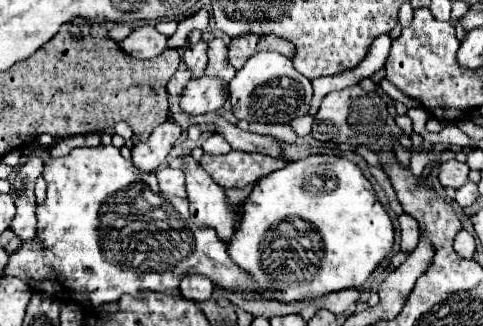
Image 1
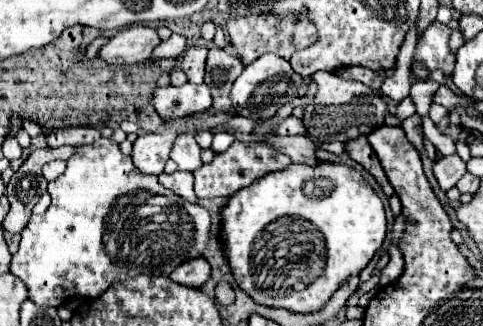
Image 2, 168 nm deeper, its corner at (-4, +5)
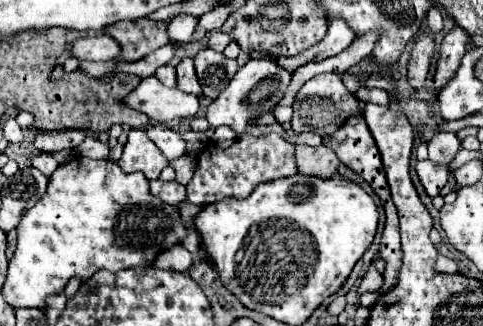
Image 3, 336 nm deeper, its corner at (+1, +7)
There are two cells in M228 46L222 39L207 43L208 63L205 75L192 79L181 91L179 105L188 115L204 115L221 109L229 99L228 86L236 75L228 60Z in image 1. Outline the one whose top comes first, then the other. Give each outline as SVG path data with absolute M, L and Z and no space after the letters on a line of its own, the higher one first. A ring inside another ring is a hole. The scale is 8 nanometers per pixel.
M212 39L207 43L208 63L205 69L205 75L220 79L223 88L228 89L230 80L236 75L237 69L234 69L228 60L228 46L222 39Z
M204 75L200 79L190 80L179 98L182 111L196 116L221 109L229 99L229 92L223 88L220 79Z

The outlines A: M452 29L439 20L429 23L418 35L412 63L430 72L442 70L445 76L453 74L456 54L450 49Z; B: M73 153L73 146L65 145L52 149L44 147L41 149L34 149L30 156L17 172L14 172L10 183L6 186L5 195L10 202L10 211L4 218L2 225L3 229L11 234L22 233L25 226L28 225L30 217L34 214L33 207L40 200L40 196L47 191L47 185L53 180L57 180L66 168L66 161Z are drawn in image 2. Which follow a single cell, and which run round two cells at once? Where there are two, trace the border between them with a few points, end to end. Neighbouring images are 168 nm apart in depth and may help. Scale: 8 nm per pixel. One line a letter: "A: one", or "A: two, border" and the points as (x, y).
A: one
B: two, border (65, 161), (63, 159), (55, 159), (49, 161), (42, 168), (43, 177), (48, 183)

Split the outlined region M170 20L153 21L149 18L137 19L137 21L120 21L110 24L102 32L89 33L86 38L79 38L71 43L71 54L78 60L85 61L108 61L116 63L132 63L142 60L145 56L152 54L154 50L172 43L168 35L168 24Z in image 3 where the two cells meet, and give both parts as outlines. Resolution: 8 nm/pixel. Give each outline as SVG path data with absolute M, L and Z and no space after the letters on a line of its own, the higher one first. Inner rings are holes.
M146 17L137 21L120 21L104 28L102 33L111 36L120 46L120 54L114 61L132 63L172 43L168 35L169 21L156 22Z
M102 32L89 33L88 37L71 43L71 54L80 61L111 61L119 56L120 46Z

